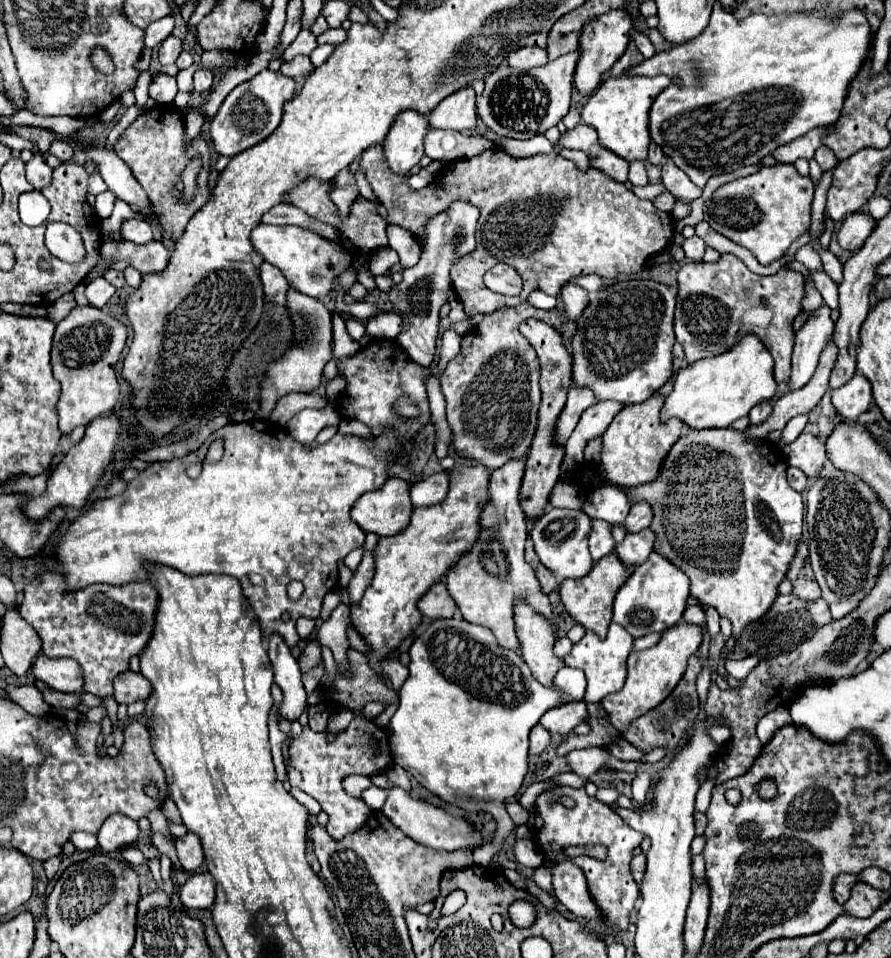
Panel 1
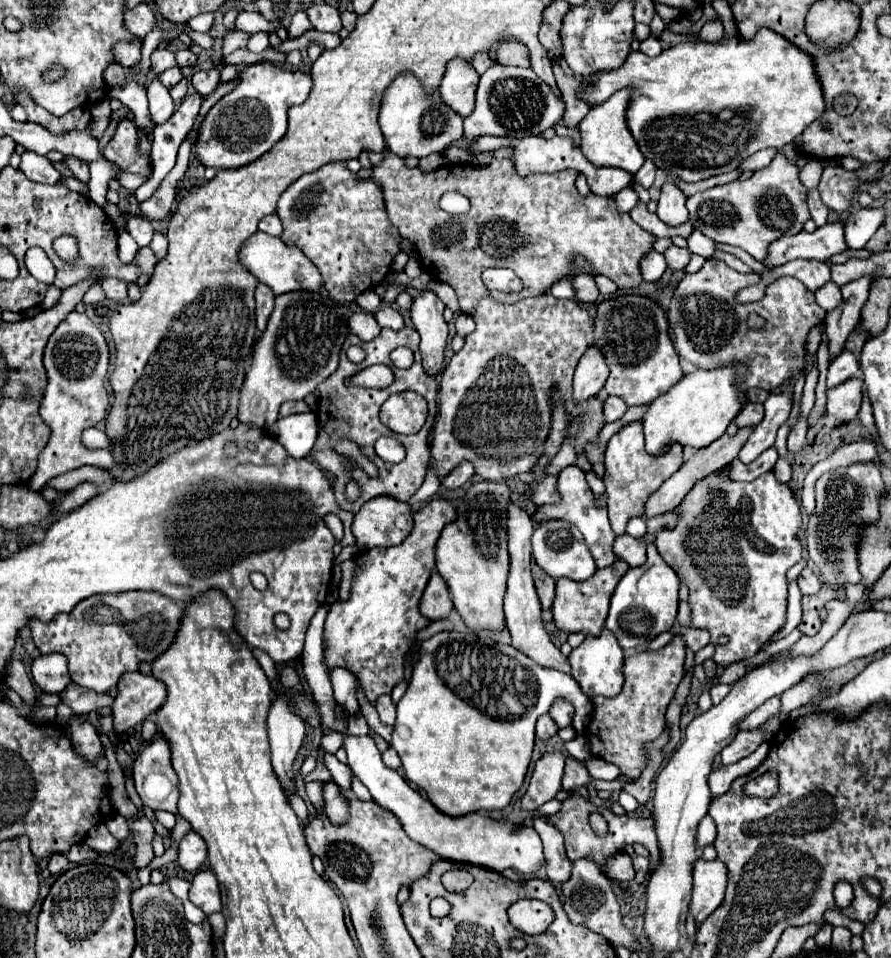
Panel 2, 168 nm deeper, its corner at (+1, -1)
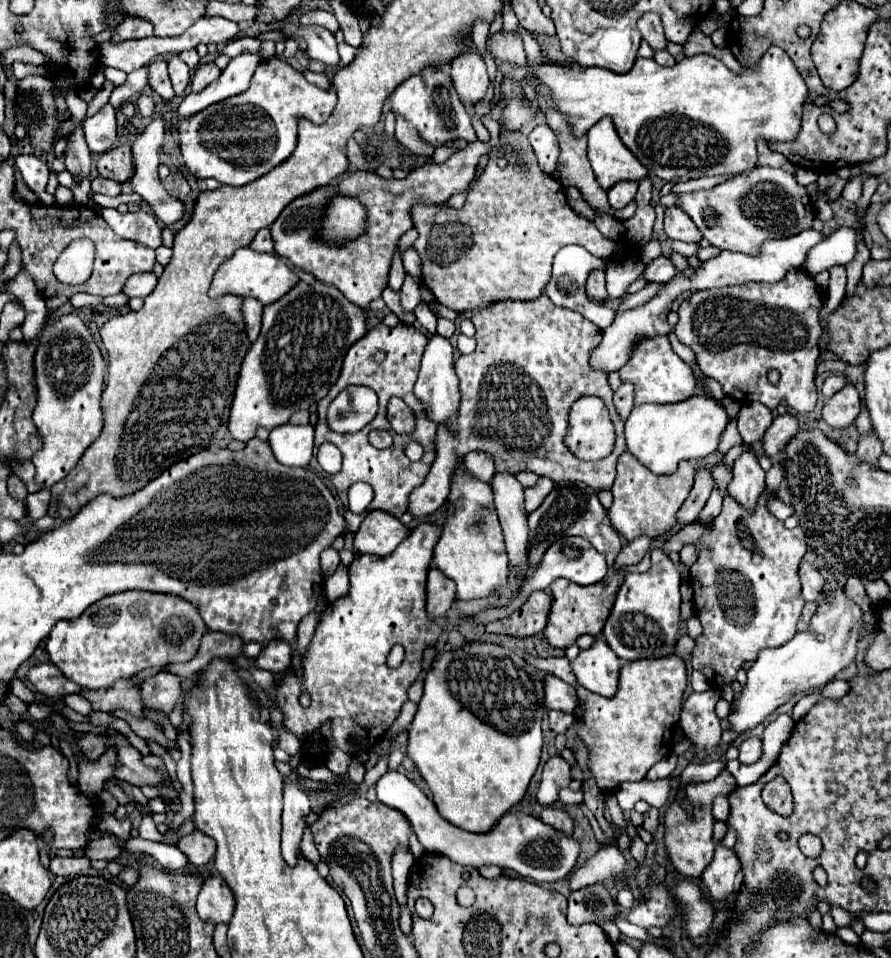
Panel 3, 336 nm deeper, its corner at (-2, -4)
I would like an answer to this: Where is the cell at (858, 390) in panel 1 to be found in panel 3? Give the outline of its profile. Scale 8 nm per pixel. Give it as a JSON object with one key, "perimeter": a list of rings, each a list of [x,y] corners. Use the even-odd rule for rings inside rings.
{"perimeter":[[[846,384],[840,392],[836,392],[822,410],[822,418],[834,428],[846,428],[854,424],[860,414],[860,396],[852,384]]]}

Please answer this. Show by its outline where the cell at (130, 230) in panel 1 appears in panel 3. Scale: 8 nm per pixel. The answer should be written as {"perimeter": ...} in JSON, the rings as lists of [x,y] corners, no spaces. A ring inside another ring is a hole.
{"perimeter":[[[102,208],[100,214],[112,226],[112,230],[122,238],[140,242],[150,248],[158,248],[162,244],[162,238],[160,238],[162,230],[158,226],[156,218],[148,212],[140,210],[140,212],[120,214],[114,208]]]}

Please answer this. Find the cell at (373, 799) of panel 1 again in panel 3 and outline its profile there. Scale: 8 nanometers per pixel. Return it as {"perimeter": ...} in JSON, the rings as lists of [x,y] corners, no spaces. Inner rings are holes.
{"perimeter":[[[352,760],[350,768],[348,768],[348,778],[354,782],[354,784],[360,784],[364,780],[364,766],[358,762],[358,760]]]}

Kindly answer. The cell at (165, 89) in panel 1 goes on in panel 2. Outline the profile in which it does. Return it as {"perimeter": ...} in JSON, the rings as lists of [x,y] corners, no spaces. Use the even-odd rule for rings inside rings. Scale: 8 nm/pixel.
{"perimeter":[[[171,67],[171,69],[167,69],[165,73],[161,73],[161,75],[159,75],[159,79],[163,81],[163,85],[165,85],[167,89],[171,89],[173,85],[177,85],[177,83],[183,79],[181,67]]]}

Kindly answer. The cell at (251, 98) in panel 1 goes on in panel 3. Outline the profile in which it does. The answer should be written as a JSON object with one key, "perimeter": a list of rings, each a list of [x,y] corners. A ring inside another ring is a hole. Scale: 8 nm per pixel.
{"perimeter":[[[280,58],[262,60],[246,92],[208,106],[202,114],[178,124],[182,158],[198,178],[216,178],[220,184],[244,186],[290,156],[296,148],[298,116],[322,124],[334,104],[336,94],[332,88],[320,90]]]}

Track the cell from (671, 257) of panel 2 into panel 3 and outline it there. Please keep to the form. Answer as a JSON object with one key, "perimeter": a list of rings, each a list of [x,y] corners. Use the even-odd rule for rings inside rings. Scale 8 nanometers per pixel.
{"perimeter":[[[660,256],[660,258],[652,260],[646,266],[646,272],[644,272],[644,276],[646,276],[648,282],[670,282],[676,274],[678,274],[676,266],[666,256]]]}

